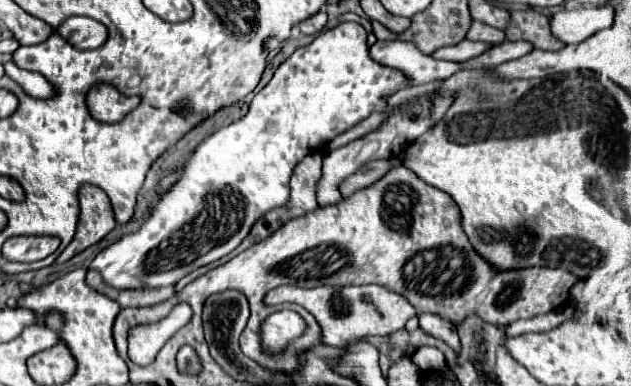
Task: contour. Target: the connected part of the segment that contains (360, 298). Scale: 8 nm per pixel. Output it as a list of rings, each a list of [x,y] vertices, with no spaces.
[[[285,285],[285,287],[275,287],[267,293],[265,297],[265,305],[279,305],[279,303],[297,303],[301,307],[305,307],[319,323],[321,327],[321,341],[325,343],[325,351],[319,355],[321,358],[329,358],[329,364],[331,364],[330,357],[326,355],[334,355],[334,363],[337,361],[337,357],[343,353],[343,347],[328,346],[328,345],[343,345],[345,341],[349,339],[357,339],[357,337],[369,337],[369,335],[381,335],[381,333],[393,333],[393,331],[399,331],[405,327],[407,319],[411,319],[415,315],[415,307],[405,299],[401,297],[399,293],[393,293],[393,291],[387,291],[385,287],[379,287],[379,285],[349,285],[349,287],[315,287],[315,289],[301,289],[301,287],[291,287],[291,285]]]

